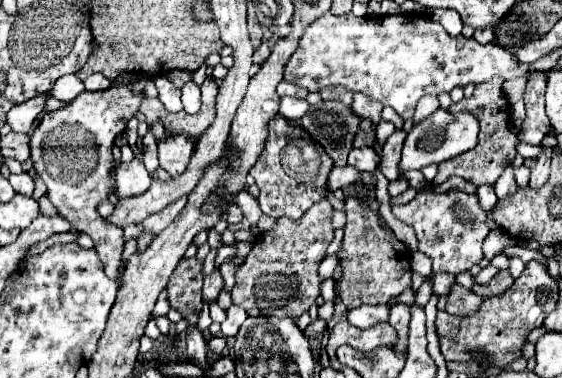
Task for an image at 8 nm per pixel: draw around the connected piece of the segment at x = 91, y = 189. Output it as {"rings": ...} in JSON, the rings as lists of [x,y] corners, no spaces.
{"rings":[[[130,84],[110,86],[98,92],[80,94],[68,108],[46,112],[42,122],[32,132],[32,162],[36,174],[48,186],[48,198],[72,226],[86,232],[94,244],[100,260],[104,262],[104,272],[108,278],[120,284],[120,266],[124,236],[122,228],[108,224],[96,210],[96,206],[106,200],[112,192],[112,144],[116,136],[126,130],[126,122],[134,118],[140,108],[144,94],[132,94]]]}

